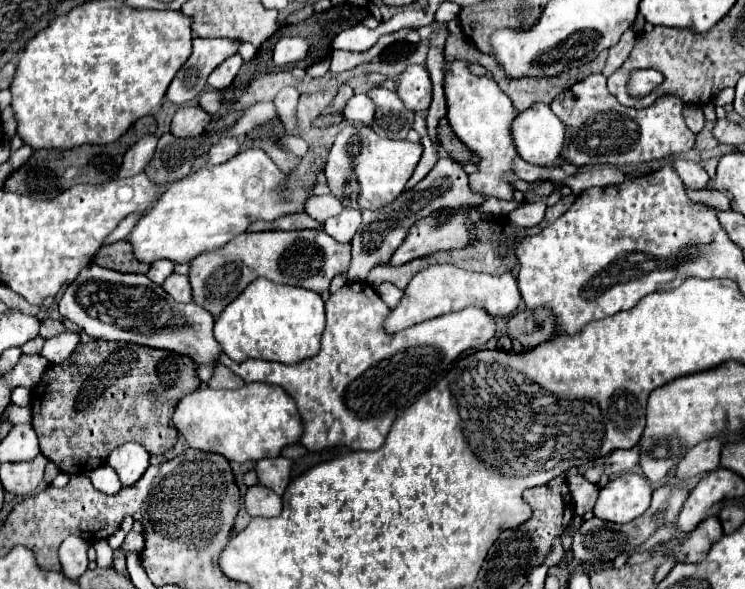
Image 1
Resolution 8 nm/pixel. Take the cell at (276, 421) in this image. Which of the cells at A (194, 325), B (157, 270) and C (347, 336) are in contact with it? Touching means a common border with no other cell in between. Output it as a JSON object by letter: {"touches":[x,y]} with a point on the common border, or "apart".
{"A":"apart","B":"apart","C":{"touches":[289,396]}}

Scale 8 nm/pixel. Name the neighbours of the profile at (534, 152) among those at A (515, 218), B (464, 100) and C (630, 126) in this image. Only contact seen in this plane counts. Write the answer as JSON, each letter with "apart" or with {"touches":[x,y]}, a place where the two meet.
{"A":"apart","B":{"touches":[512,136]},"C":{"touches":[564,127]}}

